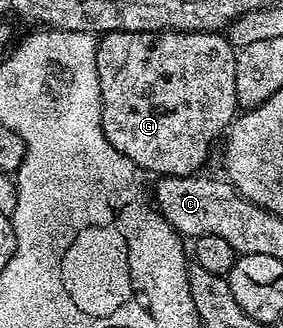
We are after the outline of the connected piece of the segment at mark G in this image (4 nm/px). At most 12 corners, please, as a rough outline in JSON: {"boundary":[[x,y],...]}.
{"boundary":[[213,32],[97,42],[106,137],[195,175],[238,113]]}

